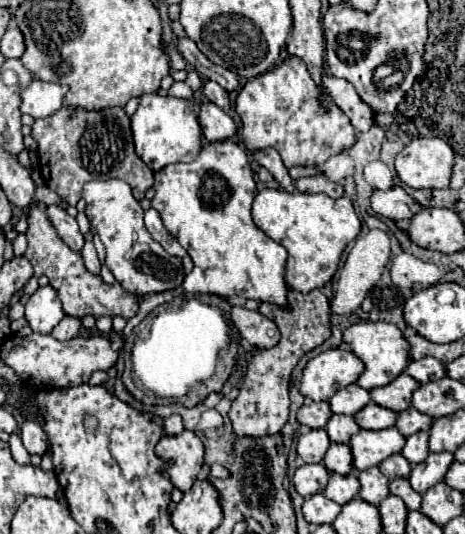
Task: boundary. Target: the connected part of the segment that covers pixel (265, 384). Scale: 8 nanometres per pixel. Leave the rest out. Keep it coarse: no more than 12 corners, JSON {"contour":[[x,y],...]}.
{"contour":[[322,289],[260,303],[278,345],[254,347],[228,417],[234,437],[288,421],[296,363],[330,337]]}

